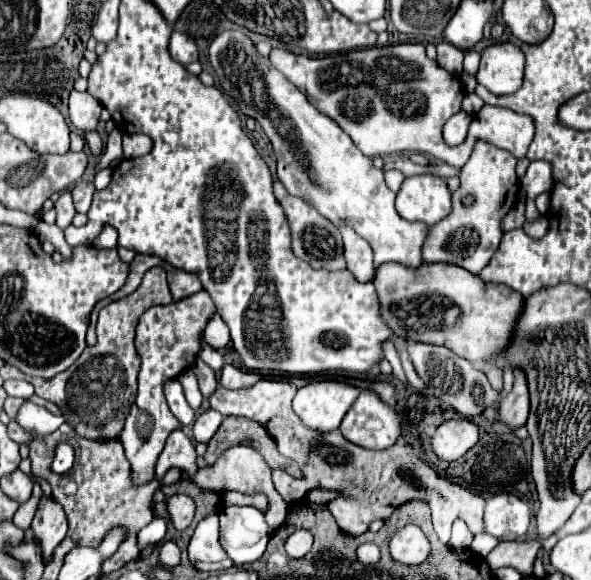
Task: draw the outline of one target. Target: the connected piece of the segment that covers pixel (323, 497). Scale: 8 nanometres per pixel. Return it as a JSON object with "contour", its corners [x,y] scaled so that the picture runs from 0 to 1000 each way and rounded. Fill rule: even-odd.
{"contour":[[[535,841],[535,845],[525,845],[521,848],[521,862],[531,866],[531,869],[555,869],[558,862],[565,862],[565,855],[572,855],[572,852],[569,848],[545,845],[545,841]]]}

